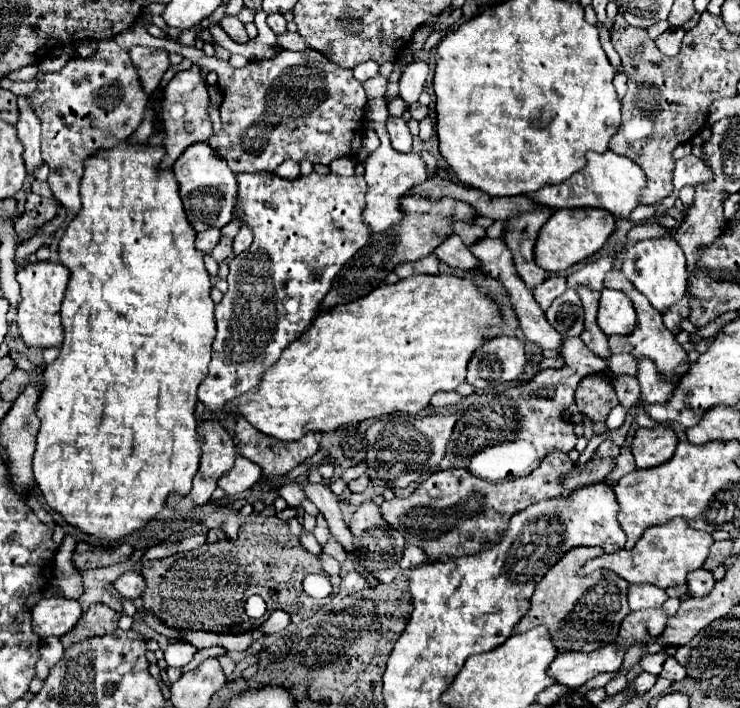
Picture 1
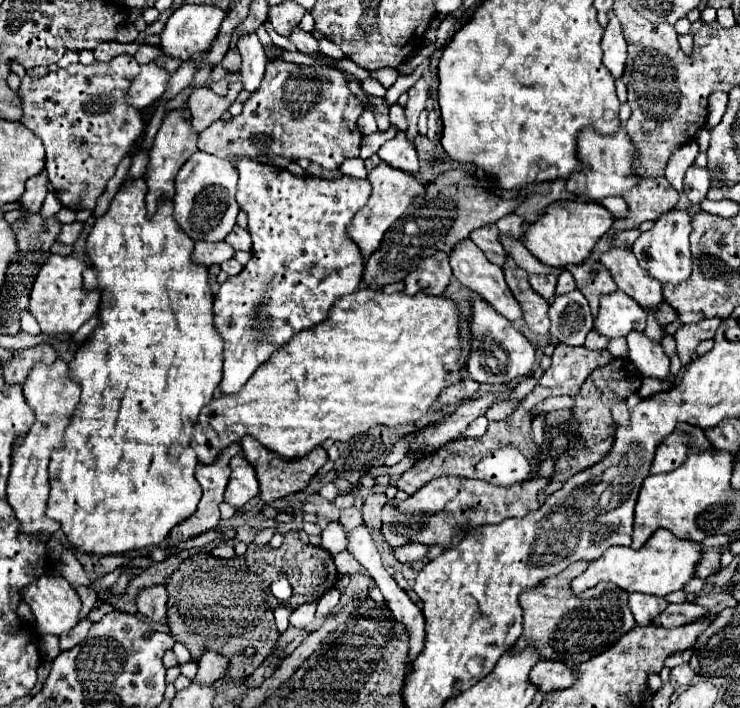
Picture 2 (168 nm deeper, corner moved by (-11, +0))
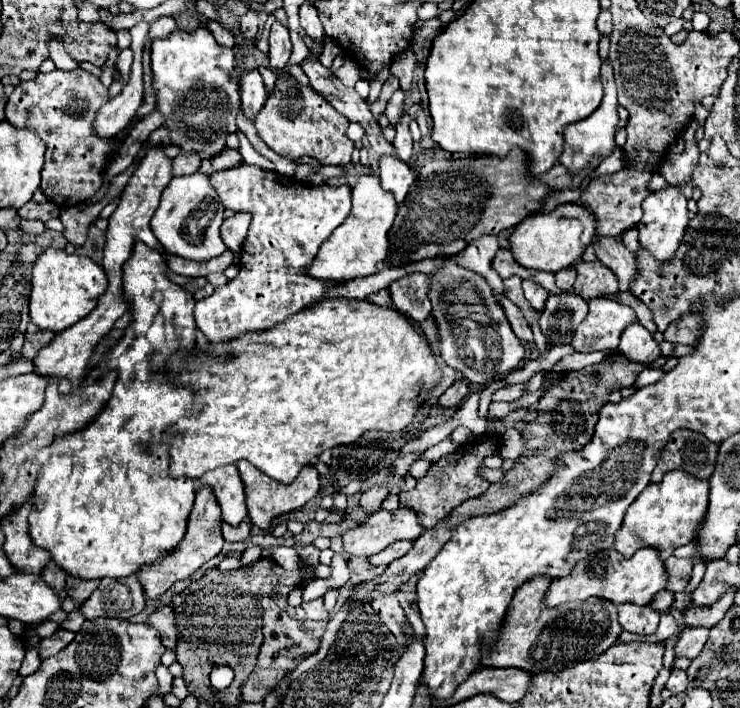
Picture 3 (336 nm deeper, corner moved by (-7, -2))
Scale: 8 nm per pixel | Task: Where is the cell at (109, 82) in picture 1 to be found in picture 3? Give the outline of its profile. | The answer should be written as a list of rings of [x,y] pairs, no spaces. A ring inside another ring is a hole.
[[[75,68],[71,72],[39,72],[35,80],[15,86],[15,92],[5,106],[7,122],[17,128],[35,130],[47,144],[41,192],[59,208],[77,206],[89,200],[103,184],[103,170],[113,142],[93,134],[93,116],[105,102],[107,88],[99,82],[99,78]]]

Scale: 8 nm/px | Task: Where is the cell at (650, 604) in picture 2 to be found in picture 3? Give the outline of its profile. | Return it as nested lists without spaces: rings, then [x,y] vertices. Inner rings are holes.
[[[621,604],[619,606],[619,624],[625,632],[639,634],[639,636],[651,636],[657,632],[659,612],[651,610],[649,606]]]

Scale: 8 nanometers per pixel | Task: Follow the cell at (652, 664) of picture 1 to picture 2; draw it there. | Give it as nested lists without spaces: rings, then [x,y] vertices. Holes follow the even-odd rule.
[[[685,650],[685,652],[671,654],[671,658],[667,658],[667,662],[665,662],[665,668],[675,668],[679,664],[687,664],[689,658],[691,658],[691,654],[693,654],[693,650]]]

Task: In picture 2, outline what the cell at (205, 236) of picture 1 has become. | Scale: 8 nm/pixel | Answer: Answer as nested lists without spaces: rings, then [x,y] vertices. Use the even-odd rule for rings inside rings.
[[[197,242],[193,250],[193,262],[199,264],[221,264],[233,258],[235,250],[227,242]]]

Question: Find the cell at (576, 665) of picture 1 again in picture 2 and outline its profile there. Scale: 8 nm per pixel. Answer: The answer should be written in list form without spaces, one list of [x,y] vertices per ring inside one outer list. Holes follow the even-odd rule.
[[[541,660],[537,666],[531,670],[529,680],[539,686],[541,692],[551,692],[551,690],[565,690],[567,686],[575,684],[577,678],[577,668],[569,666],[565,662],[555,662],[555,660]]]

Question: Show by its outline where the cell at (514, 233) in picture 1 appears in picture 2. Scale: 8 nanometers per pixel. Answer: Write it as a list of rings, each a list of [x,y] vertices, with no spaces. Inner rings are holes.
[[[533,274],[533,276],[529,276],[529,284],[531,284],[533,290],[535,290],[537,294],[541,294],[545,300],[551,300],[551,298],[555,296],[557,276],[555,276],[555,274],[547,274],[547,276]]]

